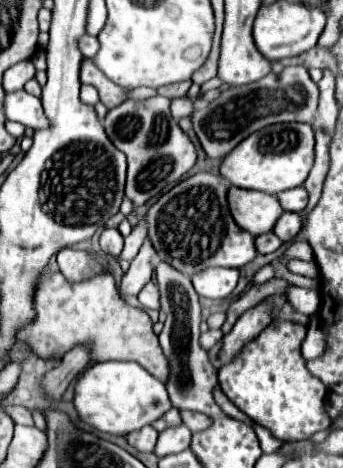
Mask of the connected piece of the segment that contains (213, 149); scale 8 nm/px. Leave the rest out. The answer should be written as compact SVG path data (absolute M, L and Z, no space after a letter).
M286 67L280 75L266 75L264 79L240 87L226 89L208 107L192 113L192 129L198 135L200 145L212 159L222 159L250 133L260 131L272 123L300 121L312 123L318 109L318 85L310 79L304 67Z

